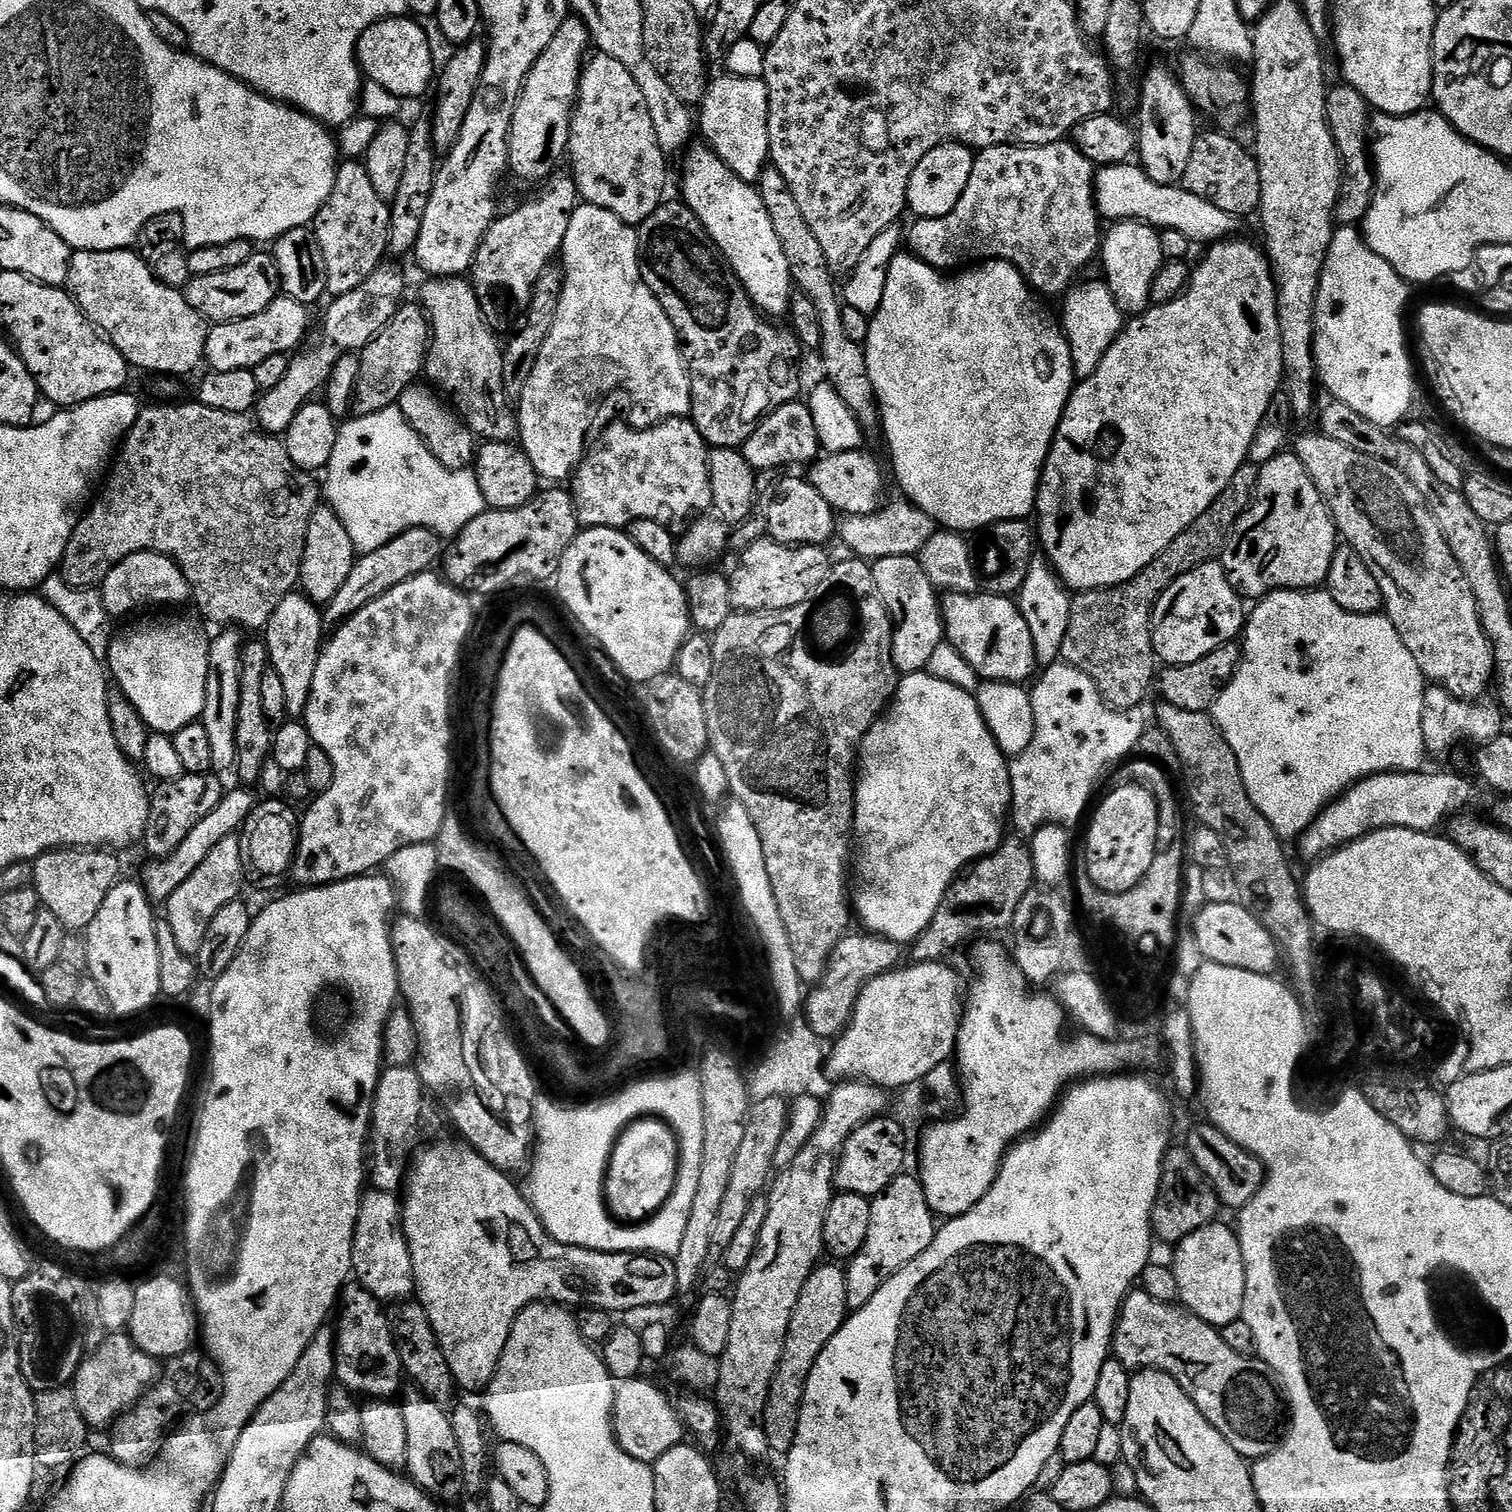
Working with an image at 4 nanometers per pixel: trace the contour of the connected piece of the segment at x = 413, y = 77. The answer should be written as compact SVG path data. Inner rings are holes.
M407 15L395 16L393 20L379 20L377 24L375 24L374 26L370 26L370 30L366 30L362 34L362 38L360 39L360 41L358 42L358 46L356 47L356 58L362 69L363 75L367 77L367 79L369 76L369 78L372 79L378 87L385 88L385 90L388 91L389 94L392 96L420 96L423 94L424 91L427 90L428 83L430 83L429 88L430 85L433 83L434 68L432 72L432 44L430 41L428 41L428 36L426 33L424 33L424 28L420 24L423 23L421 23L419 19L409 18Z

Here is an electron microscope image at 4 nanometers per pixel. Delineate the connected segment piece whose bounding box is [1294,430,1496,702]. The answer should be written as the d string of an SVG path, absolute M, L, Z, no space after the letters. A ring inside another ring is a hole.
M1319 430L1304 432L1301 436L1299 433L1294 440L1294 454L1306 466L1321 498L1328 505L1343 543L1353 548L1371 566L1384 595L1387 618L1394 622L1406 650L1414 654L1414 662L1418 662L1425 677L1460 700L1479 701L1483 697L1480 695L1487 690L1488 684L1490 688L1494 680L1496 663L1492 643L1480 624L1474 590L1466 580L1466 574L1462 574L1462 566L1458 566L1450 546L1446 546L1440 522L1422 494L1414 490L1410 478L1406 478L1406 474L1394 465L1358 454L1358 450L1350 450L1350 446L1345 446L1343 442L1326 438Z

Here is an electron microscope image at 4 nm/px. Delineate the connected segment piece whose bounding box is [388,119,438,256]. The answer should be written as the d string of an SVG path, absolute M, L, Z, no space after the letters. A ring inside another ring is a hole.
M427 119L420 120L410 128L410 147L406 154L402 183L398 194L390 201L390 230L388 231L388 252L391 255L404 256L413 251L422 230L422 221L426 215L426 206L430 194L434 191L434 182L438 171L438 149L432 140L432 126Z

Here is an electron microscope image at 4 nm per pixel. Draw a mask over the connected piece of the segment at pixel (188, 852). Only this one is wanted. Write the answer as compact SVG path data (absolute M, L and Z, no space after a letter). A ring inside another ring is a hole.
M236 786L233 792L232 789L225 791L222 802L218 802L218 806L214 806L214 810L210 810L210 814L206 814L206 818L202 818L202 822L198 822L198 826L194 826L194 830L190 830L190 834L186 834L182 846L178 846L178 850L174 854L149 859L147 861L149 864L144 868L142 883L144 892L153 905L160 906L167 902L170 894L174 894L174 890L178 890L178 886L182 886L182 882L186 882L186 878L190 878L190 874L194 874L194 870L198 870L198 866L202 866L202 862L209 856L210 850L214 850L214 846L218 846L218 842L222 842L222 838L237 835L244 827L251 812L255 810L257 803L258 797L247 787Z

